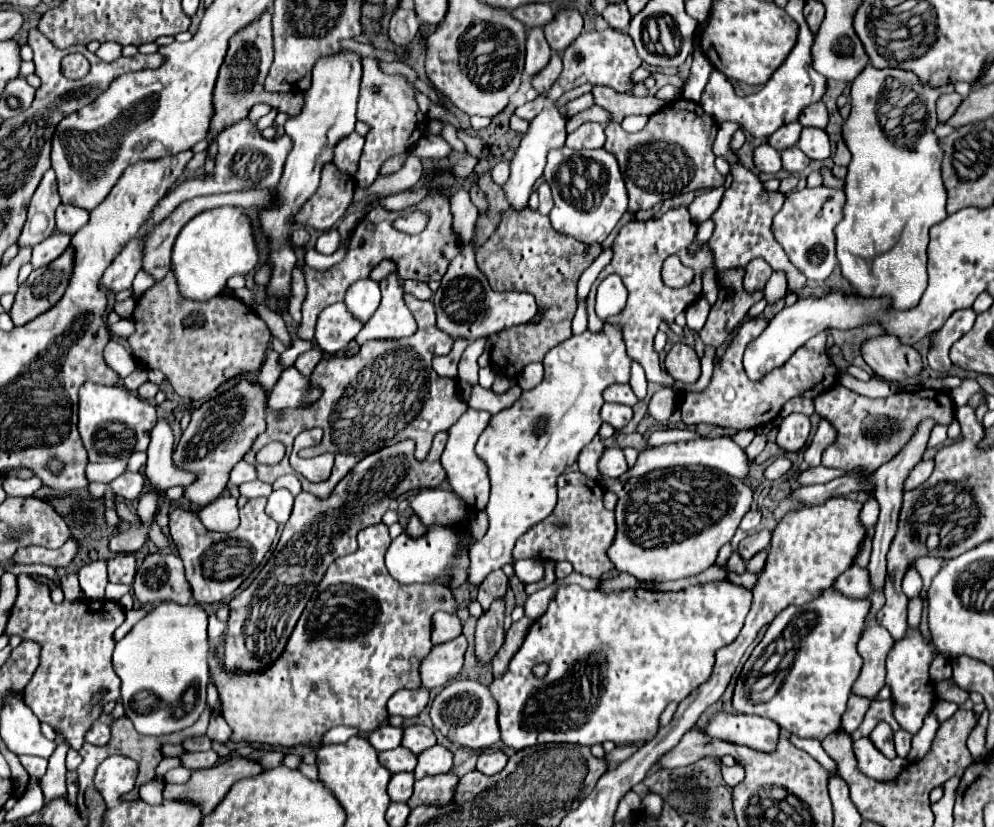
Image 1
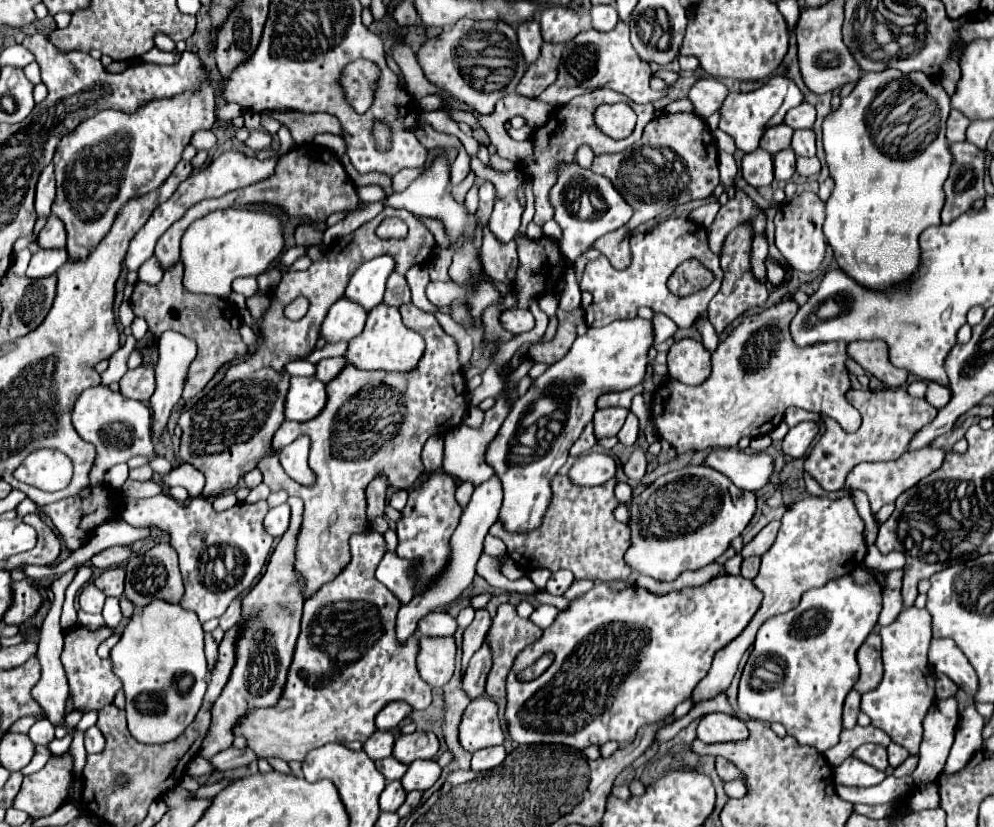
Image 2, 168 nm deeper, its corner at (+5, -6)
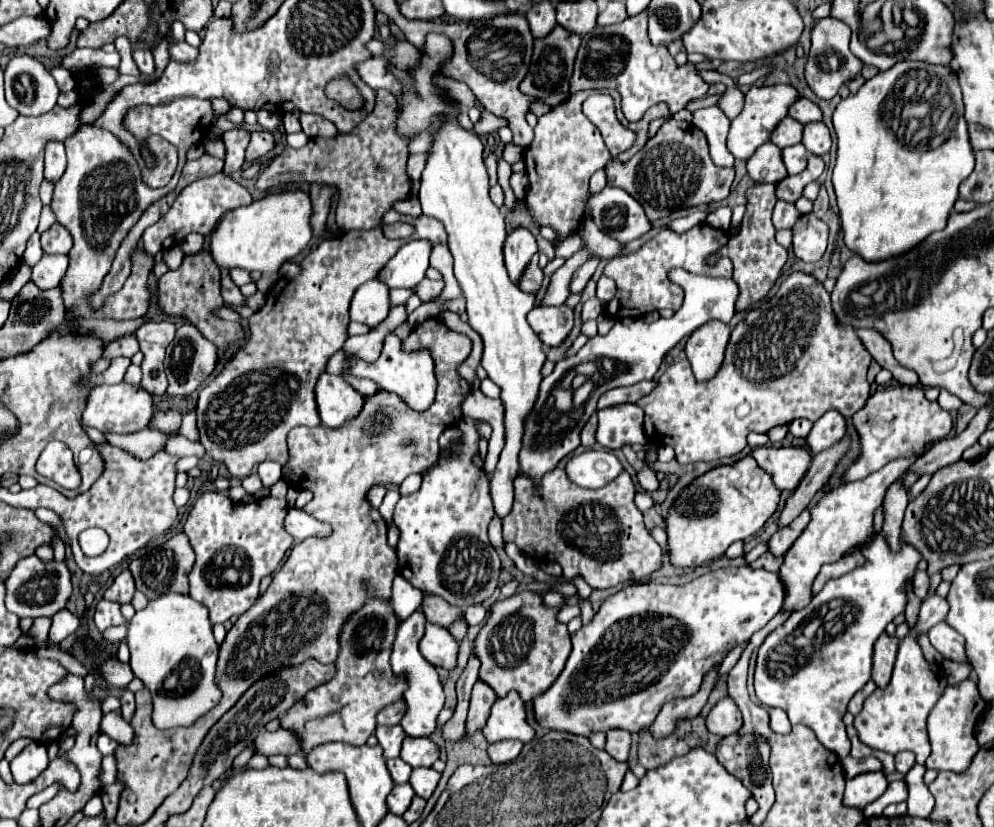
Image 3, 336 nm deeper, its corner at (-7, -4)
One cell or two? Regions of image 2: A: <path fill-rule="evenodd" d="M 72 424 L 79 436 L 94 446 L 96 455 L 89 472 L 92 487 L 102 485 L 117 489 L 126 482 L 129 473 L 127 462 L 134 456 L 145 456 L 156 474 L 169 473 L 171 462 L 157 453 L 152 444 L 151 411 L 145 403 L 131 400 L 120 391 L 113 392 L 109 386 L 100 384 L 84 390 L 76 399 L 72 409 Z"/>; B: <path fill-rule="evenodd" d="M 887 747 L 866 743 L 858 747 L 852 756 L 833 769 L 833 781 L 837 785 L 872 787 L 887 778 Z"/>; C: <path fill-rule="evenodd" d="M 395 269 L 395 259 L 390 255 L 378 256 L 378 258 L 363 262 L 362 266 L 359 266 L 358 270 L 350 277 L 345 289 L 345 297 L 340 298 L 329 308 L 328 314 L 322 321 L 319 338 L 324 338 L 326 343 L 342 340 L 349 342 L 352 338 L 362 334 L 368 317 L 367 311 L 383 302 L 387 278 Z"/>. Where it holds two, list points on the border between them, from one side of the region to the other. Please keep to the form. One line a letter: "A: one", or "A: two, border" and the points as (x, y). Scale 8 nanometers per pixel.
A: two, border (126, 463), (119, 462), (112, 465), (104, 474), (103, 482), (105, 484)
B: two, border (853, 756), (868, 763), (883, 771)
C: two, border (345, 297), (360, 303), (367, 310)

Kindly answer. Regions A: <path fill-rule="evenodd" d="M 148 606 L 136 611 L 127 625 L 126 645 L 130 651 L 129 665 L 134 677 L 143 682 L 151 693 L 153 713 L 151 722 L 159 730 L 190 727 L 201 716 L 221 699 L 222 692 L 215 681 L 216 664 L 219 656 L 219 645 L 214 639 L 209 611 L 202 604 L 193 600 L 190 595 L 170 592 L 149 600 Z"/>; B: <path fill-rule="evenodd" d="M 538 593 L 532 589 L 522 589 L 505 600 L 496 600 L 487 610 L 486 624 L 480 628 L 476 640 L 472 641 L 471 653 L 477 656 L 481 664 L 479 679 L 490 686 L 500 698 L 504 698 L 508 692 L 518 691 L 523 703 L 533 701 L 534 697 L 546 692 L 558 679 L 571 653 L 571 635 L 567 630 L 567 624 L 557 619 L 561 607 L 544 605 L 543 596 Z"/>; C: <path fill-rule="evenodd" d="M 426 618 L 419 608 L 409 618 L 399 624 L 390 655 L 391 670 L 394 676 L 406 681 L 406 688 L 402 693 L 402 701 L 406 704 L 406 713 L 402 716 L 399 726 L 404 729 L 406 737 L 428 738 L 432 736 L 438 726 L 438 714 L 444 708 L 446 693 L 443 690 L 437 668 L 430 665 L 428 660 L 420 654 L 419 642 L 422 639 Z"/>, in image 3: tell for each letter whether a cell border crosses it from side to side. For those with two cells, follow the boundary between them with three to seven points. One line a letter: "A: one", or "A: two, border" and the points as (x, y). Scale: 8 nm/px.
A: one
B: one
C: one

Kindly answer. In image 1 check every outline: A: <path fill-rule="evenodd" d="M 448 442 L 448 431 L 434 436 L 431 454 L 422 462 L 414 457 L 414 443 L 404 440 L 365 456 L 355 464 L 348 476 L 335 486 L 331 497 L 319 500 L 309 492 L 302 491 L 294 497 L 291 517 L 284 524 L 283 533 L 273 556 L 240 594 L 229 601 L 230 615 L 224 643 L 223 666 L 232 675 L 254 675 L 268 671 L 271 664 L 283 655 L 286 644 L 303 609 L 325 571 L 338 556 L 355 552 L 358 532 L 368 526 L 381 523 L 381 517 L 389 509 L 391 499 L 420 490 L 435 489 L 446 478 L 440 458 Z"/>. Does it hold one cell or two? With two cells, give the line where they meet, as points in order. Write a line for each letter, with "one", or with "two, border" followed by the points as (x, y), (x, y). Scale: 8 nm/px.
A: one

